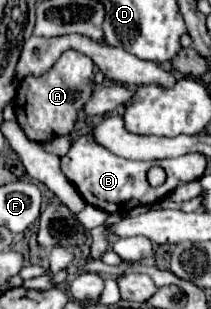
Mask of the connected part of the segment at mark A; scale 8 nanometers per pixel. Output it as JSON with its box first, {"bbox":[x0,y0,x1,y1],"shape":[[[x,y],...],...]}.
{"bbox":[16,49,94,143],"shape":[[[68,49],[60,59],[40,77],[24,77],[16,89],[16,121],[30,141],[46,143],[54,137],[72,131],[78,111],[88,101],[94,83],[94,63],[76,49]]]}

